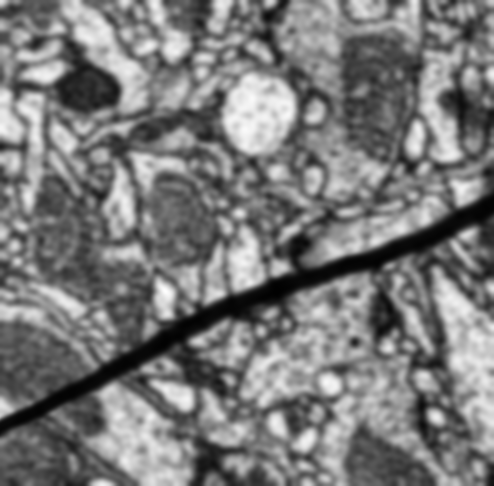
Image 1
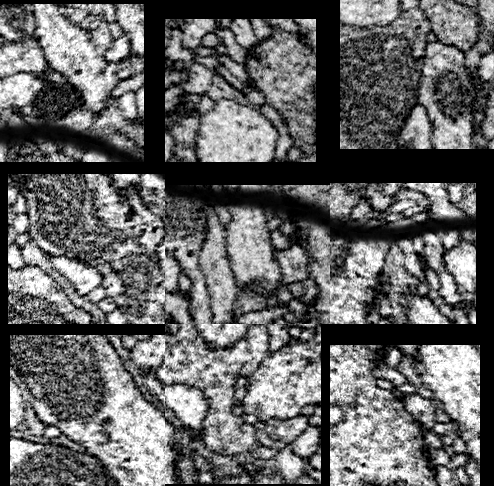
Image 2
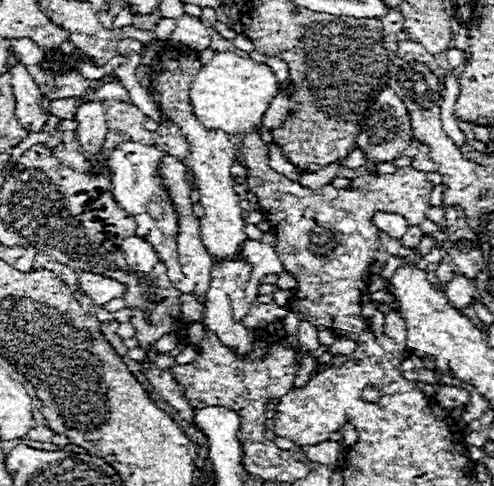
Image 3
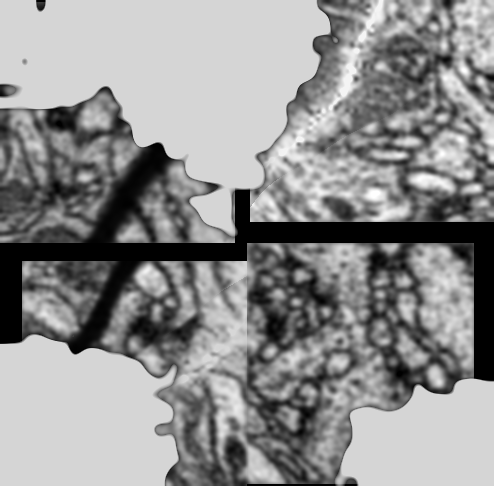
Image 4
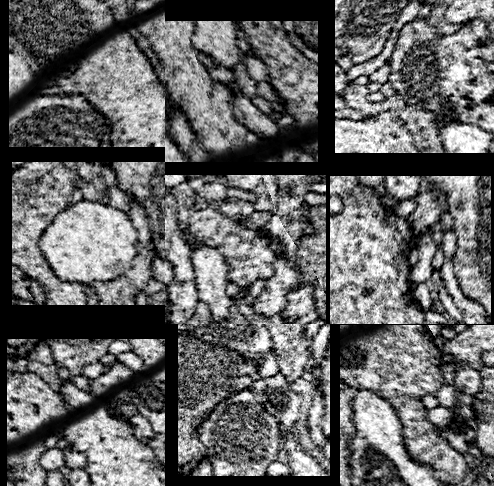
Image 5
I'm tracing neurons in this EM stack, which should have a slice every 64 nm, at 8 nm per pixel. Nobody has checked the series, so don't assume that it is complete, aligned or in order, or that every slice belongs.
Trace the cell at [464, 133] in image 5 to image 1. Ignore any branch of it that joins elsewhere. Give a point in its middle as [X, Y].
[74, 308]

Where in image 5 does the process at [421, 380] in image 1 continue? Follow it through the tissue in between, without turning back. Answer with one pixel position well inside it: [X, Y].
[399, 180]

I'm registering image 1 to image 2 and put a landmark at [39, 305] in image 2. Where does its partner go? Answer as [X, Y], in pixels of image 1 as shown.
[31, 330]

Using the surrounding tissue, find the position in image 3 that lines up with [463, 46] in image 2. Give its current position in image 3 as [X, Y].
[433, 39]

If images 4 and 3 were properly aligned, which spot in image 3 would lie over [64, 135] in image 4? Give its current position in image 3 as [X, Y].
[52, 77]

